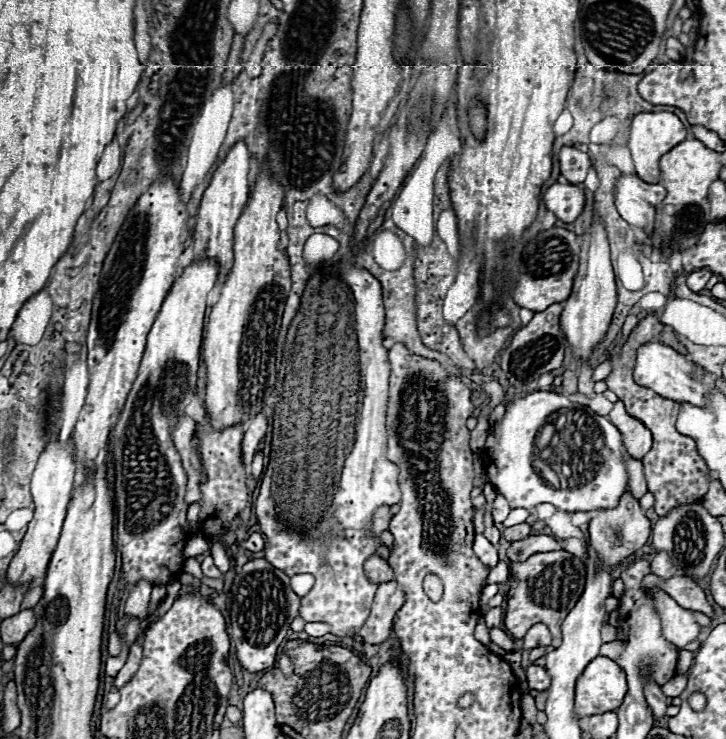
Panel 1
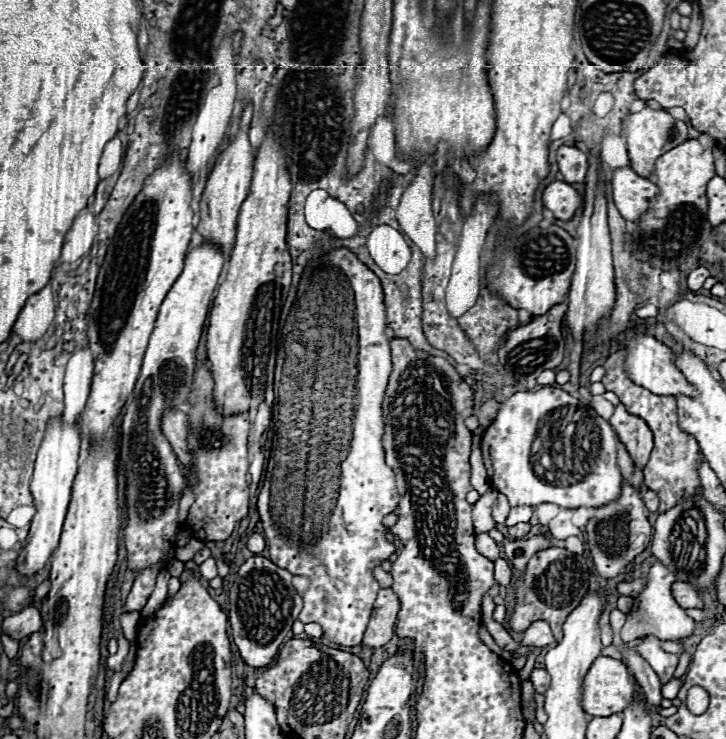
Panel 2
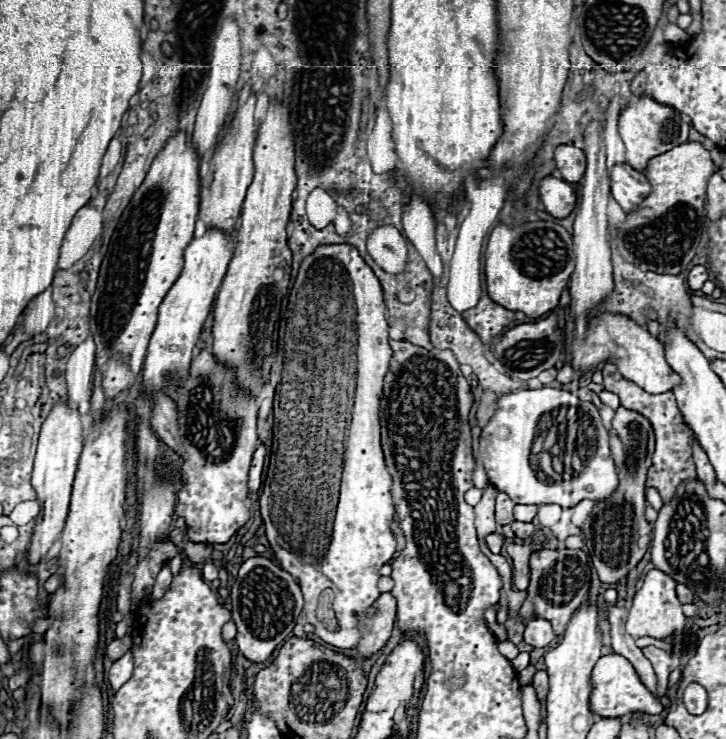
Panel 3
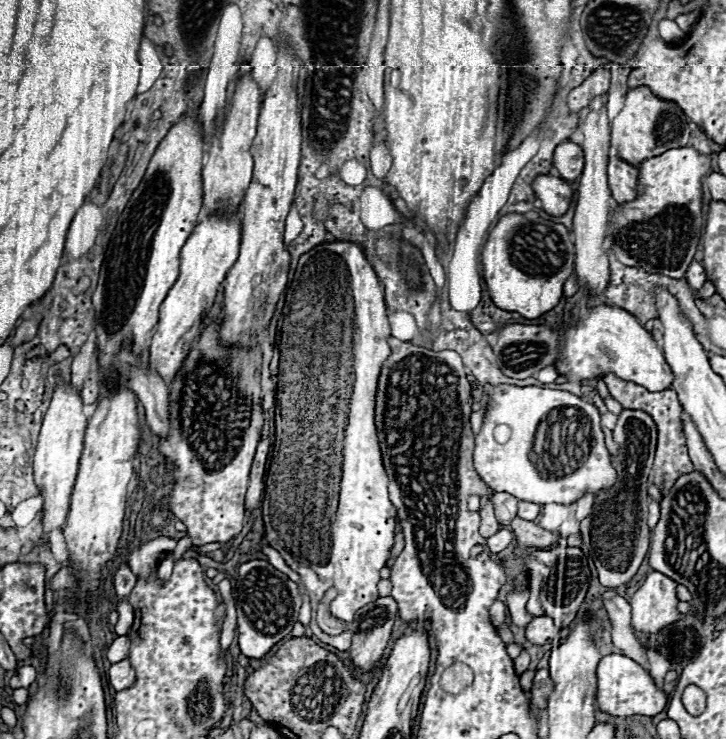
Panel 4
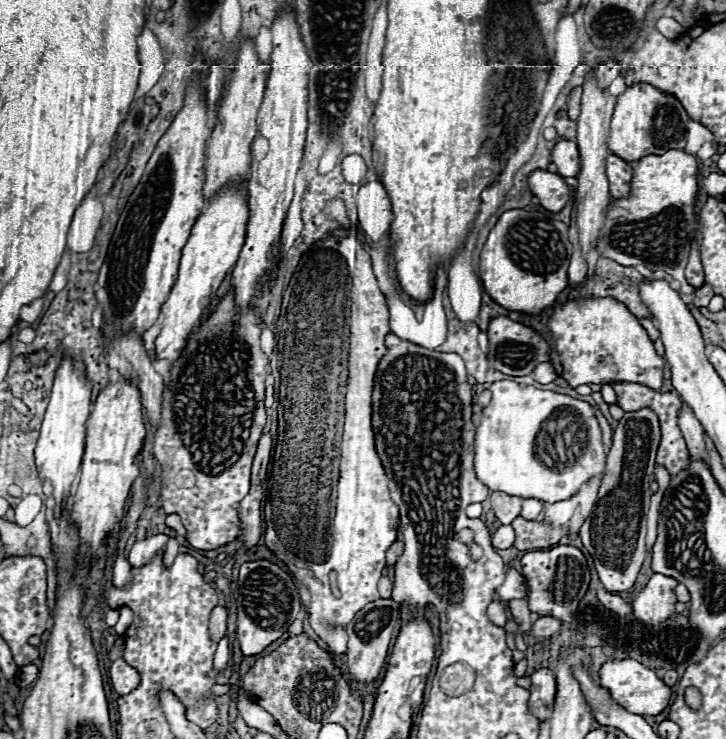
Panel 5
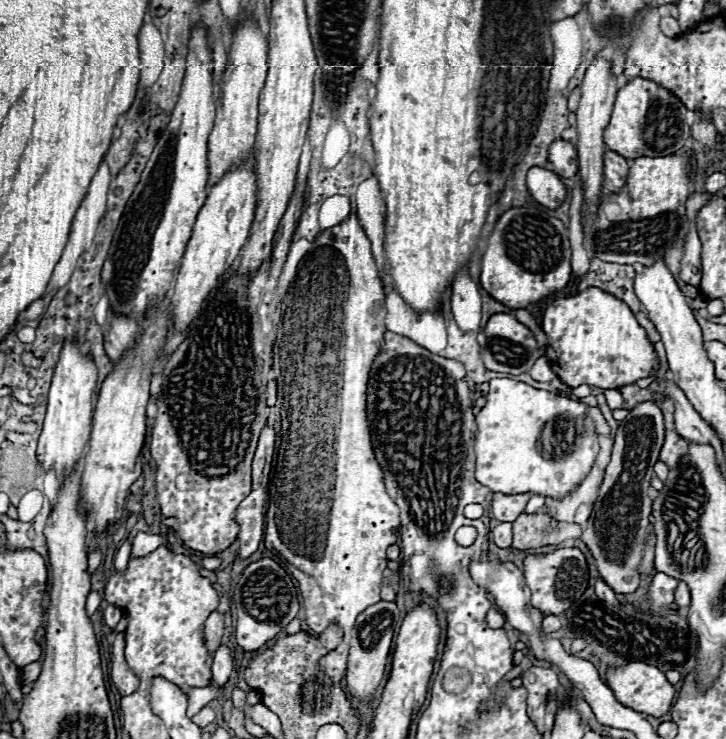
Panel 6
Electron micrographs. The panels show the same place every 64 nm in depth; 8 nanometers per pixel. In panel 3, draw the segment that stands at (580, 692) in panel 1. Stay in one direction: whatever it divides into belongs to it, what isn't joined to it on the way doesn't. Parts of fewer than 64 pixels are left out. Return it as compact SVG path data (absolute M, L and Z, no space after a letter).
M608 654L602 656L594 670L592 670L592 696L590 696L590 710L594 714L600 714L604 718L620 718L626 714L642 712L642 714L660 714L664 710L662 702L644 686L640 676L636 674L634 666L620 654Z

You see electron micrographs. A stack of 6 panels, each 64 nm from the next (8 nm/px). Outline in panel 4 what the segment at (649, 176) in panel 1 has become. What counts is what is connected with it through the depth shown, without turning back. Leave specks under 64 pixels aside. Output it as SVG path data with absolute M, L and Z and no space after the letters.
M648 86L632 88L624 96L624 108L612 120L612 144L618 148L622 160L626 160L628 164L640 164L646 158L660 156L670 148L678 148L680 136L682 146L686 146L688 136L684 136L684 120L686 116L676 102L658 98Z

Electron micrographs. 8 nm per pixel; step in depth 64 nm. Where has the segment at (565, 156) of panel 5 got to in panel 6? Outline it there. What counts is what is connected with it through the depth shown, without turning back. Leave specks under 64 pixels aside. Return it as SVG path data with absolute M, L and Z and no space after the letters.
M554 140L548 148L548 162L554 166L554 172L562 178L574 178L578 172L576 150L572 142Z

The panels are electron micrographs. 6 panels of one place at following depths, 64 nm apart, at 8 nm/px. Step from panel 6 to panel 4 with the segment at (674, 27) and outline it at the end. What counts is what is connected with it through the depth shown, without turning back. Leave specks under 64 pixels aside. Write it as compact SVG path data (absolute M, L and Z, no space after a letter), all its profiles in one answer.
M668 18L660 20L658 32L660 32L660 36L662 36L664 40L668 40L668 42L674 42L674 40L680 40L680 38L686 36L686 32L682 32L682 30L678 28L678 24L676 24L674 20L668 20Z

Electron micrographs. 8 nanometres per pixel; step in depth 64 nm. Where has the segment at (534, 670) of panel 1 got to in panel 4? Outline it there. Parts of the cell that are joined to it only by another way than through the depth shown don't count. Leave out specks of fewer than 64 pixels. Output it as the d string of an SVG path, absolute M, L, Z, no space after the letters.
M536 670L536 676L534 676L534 684L532 684L532 706L536 706L538 710L546 710L546 702L548 702L548 696L552 694L554 690L554 682L550 680L550 674L548 670Z

